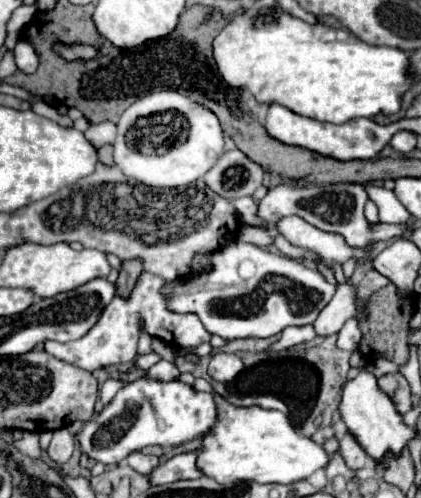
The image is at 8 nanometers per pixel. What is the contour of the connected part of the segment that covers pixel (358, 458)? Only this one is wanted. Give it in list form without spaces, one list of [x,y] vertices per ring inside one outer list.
[[[347,432],[341,440],[341,456],[345,458],[347,466],[353,470],[359,470],[363,466],[367,466],[369,456],[365,454],[365,450],[361,448],[361,444],[355,440],[355,436],[351,432]]]

